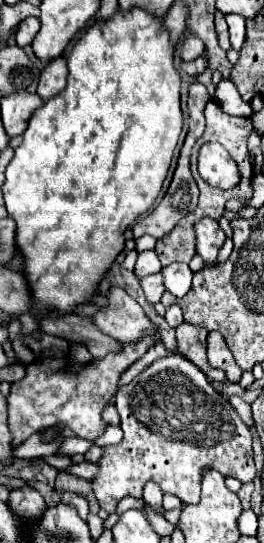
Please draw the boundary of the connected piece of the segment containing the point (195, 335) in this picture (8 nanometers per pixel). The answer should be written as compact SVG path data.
M183 322L176 328L177 349L188 361L192 361L196 367L200 367L208 377L216 381L224 381L226 375L222 369L210 367L206 357L206 337L208 331L204 327Z

